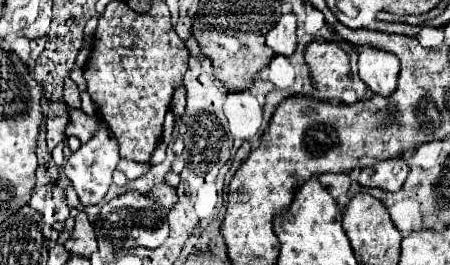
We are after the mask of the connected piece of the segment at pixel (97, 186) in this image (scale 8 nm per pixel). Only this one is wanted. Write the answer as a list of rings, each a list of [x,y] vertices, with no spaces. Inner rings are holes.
[[[97,112],[95,114],[97,122],[99,122],[99,128],[97,132],[93,134],[93,138],[83,144],[77,152],[73,152],[65,164],[65,176],[71,180],[77,196],[79,196],[79,202],[83,206],[89,206],[89,204],[99,204],[107,192],[107,188],[111,186],[111,176],[113,176],[113,170],[119,162],[119,148],[117,148],[117,140],[113,138],[113,134],[109,132],[109,126],[105,124],[105,120],[101,120],[101,114]]]

